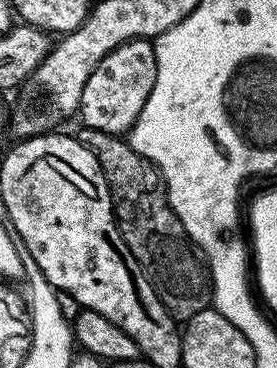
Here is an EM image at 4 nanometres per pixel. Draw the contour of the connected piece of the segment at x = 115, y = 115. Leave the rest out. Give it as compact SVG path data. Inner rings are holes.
M131 40L110 50L110 54L94 66L94 74L90 74L90 82L86 82L82 90L78 116L84 119L83 127L102 130L111 136L123 137L131 133L142 114L142 106L146 106L146 98L150 98L150 90L154 90L157 74L152 40Z

